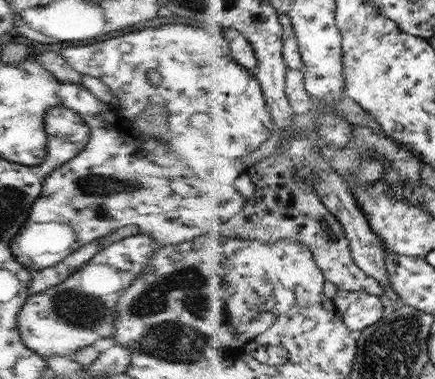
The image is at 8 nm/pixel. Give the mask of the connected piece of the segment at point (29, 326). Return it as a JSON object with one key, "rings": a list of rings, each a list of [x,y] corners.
{"rings":[[[138,233],[127,236],[97,251],[79,270],[69,275],[61,284],[47,288],[43,292],[29,295],[21,312],[18,314],[18,329],[25,346],[43,358],[60,356],[73,358],[75,352],[83,350],[98,340],[113,338],[112,332],[116,321],[116,308],[119,297],[131,286],[133,279],[144,269],[145,262],[159,249],[161,244],[148,235]]]}

